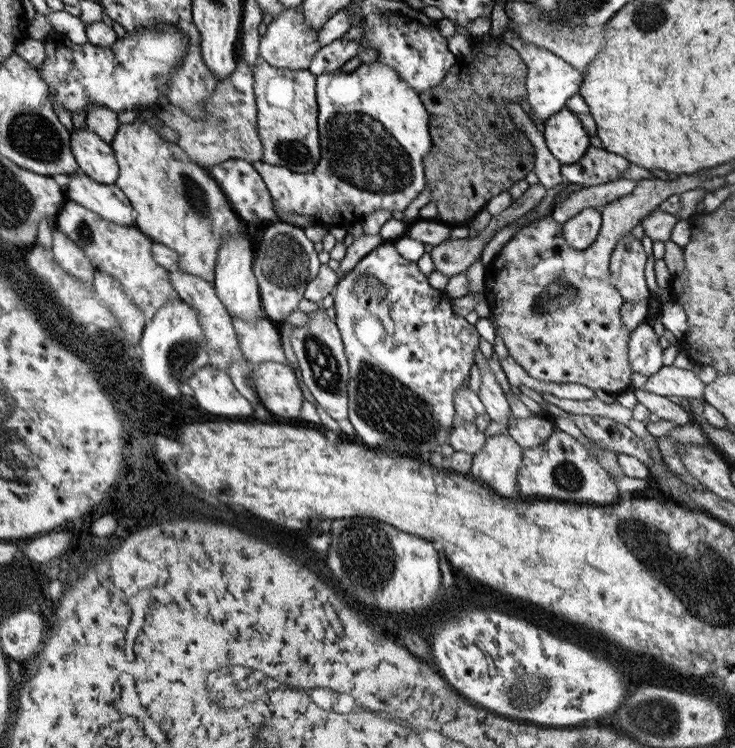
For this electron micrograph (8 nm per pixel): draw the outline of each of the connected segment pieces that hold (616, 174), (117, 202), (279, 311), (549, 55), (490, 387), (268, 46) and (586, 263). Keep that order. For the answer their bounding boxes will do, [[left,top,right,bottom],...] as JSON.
[[561,145,630,187],[67,170,135,226],[252,222,321,324],[505,33,597,136],[477,366,512,425],[260,7,320,70],[485,176,694,394]]

